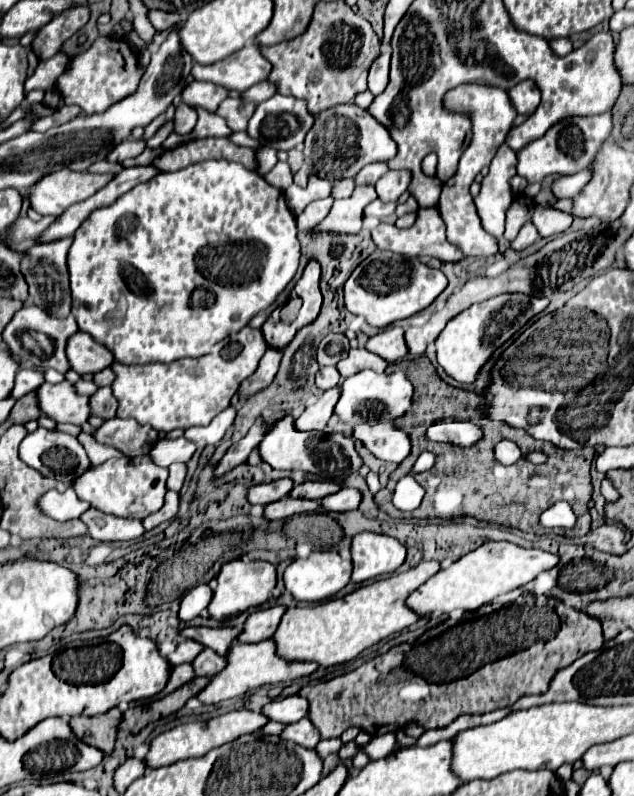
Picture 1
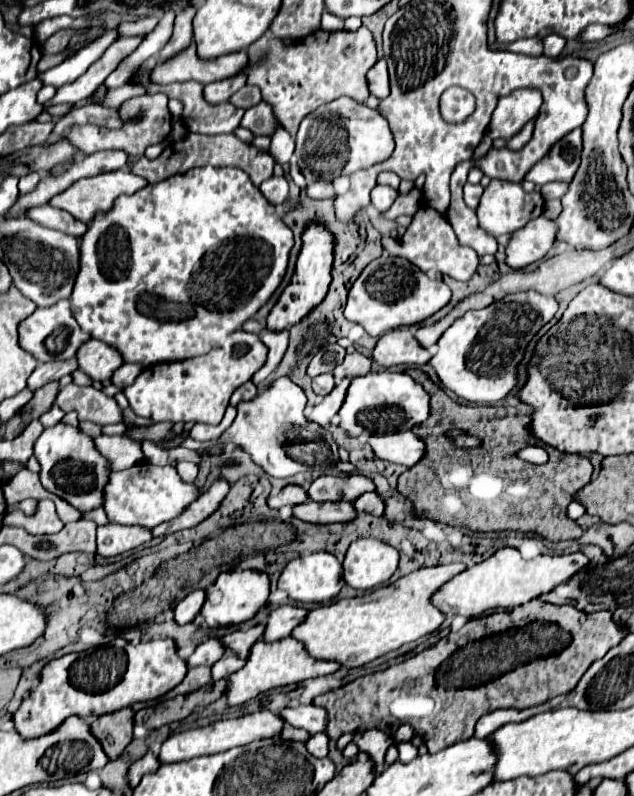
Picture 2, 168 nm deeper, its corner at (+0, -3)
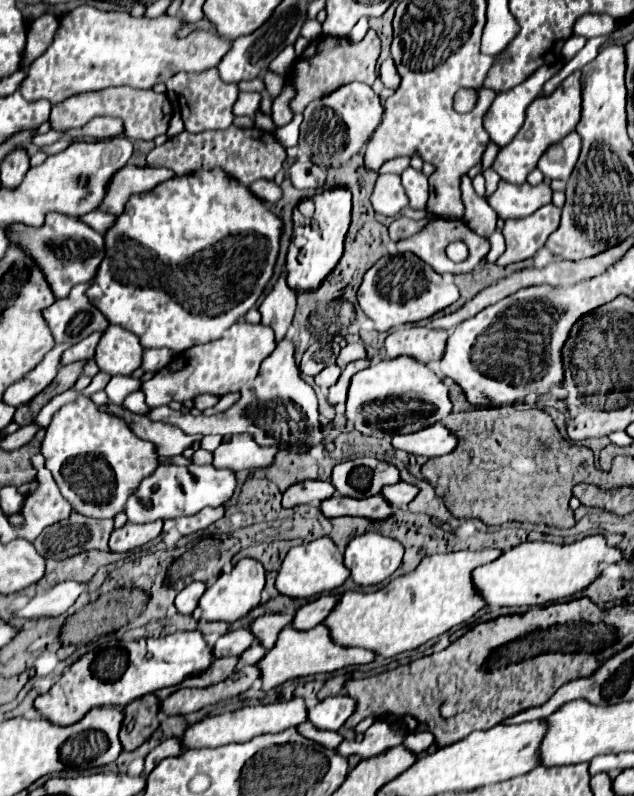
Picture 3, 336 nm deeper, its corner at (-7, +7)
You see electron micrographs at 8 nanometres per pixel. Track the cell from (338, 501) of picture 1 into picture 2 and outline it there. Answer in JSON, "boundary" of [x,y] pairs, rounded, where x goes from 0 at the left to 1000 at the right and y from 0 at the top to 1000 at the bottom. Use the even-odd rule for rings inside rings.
{"boundary":[[[582,618],[582,621],[573,621],[569,626],[563,626],[560,636],[563,636],[563,643],[579,643],[588,648],[604,648],[604,641],[607,641],[607,631],[591,618]]]}

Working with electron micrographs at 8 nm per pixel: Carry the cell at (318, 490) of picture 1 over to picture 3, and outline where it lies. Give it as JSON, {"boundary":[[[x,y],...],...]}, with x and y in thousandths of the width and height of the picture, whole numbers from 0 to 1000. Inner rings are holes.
{"boundary":[[[568,575],[552,580],[536,580],[527,585],[521,606],[533,621],[552,626],[574,626],[599,621],[603,611],[625,608],[631,603],[625,585],[593,578]]]}

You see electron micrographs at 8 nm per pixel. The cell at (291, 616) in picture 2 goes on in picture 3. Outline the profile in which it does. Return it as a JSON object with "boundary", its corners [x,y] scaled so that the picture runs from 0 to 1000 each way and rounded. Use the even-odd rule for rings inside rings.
{"boundary":[[[508,746],[483,759],[476,759],[467,771],[464,771],[464,779],[461,779],[461,789],[467,791],[489,791],[495,786],[502,786],[514,774],[517,769],[530,761],[533,756],[533,746]]]}

